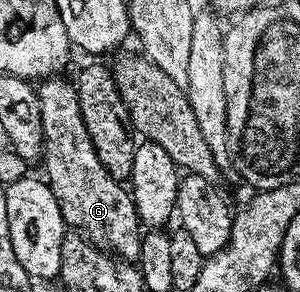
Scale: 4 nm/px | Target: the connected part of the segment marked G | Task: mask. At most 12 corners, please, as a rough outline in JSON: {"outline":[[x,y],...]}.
{"outline":[[40,81],[42,173],[64,223],[138,259],[130,189],[89,140],[74,85]]}

